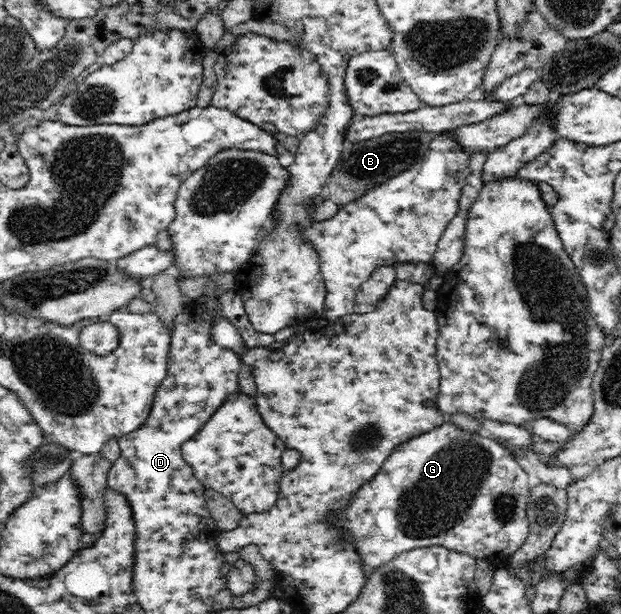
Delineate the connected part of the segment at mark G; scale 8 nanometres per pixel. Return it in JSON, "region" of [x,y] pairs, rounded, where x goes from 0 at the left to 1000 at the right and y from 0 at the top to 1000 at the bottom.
{"region":[[[731,686],[715,687],[709,695],[651,723],[649,730],[644,730],[641,736],[631,738],[631,744],[625,748],[612,774],[605,774],[605,780],[596,790],[586,790],[586,796],[580,796],[580,803],[572,808],[572,814],[565,816],[565,832],[559,836],[556,844],[560,863],[570,868],[573,879],[578,883],[578,899],[585,901],[585,910],[591,915],[591,923],[597,927],[599,923],[615,920],[615,917],[628,914],[638,901],[647,901],[651,896],[710,889],[729,899],[747,901],[747,904],[760,907],[762,912],[779,910],[795,932],[815,928],[823,907],[834,901],[836,894],[852,879],[857,868],[849,826],[855,814],[857,796],[860,795],[853,793],[853,777],[837,761],[834,746],[833,735],[802,715],[791,712],[778,702],[747,702]]]}

